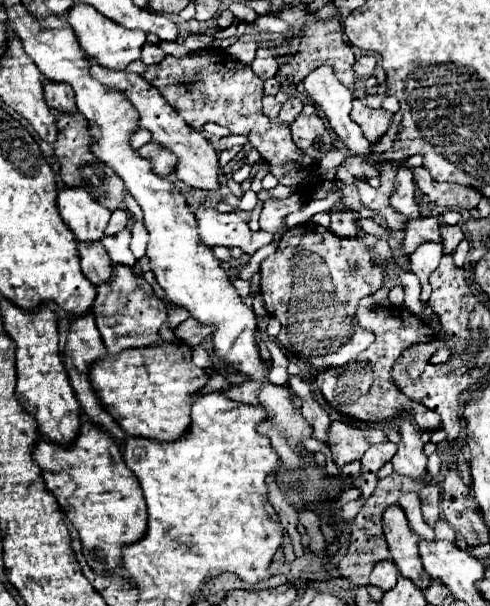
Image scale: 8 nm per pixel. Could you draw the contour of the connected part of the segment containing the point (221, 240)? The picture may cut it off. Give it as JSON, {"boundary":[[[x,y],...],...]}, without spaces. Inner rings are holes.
{"boundary":[[[200,206],[196,212],[200,238],[206,246],[226,246],[226,248],[240,248],[244,254],[252,256],[258,248],[270,244],[274,236],[264,230],[250,230],[248,224],[236,214],[220,214],[214,208]]]}

